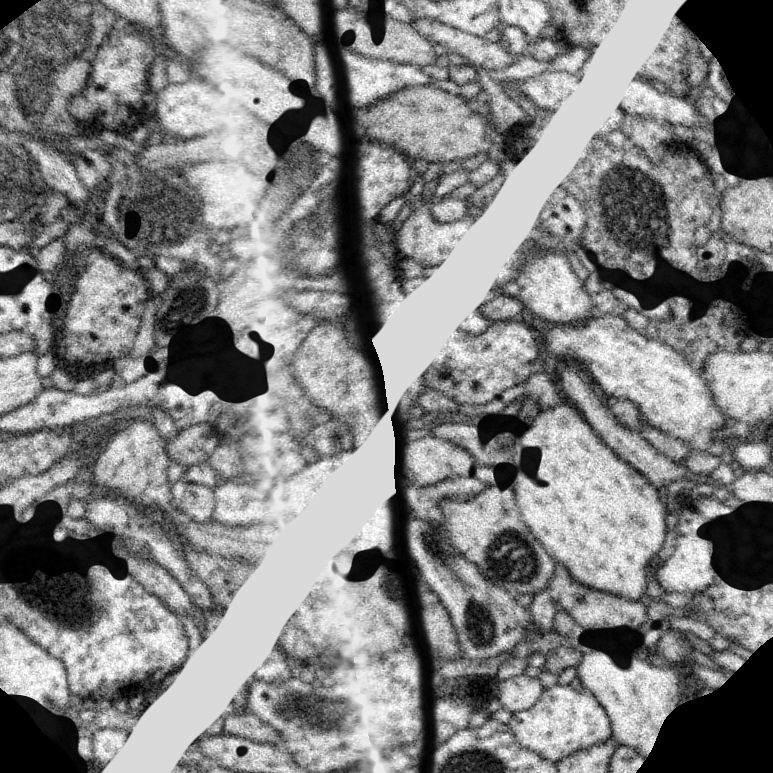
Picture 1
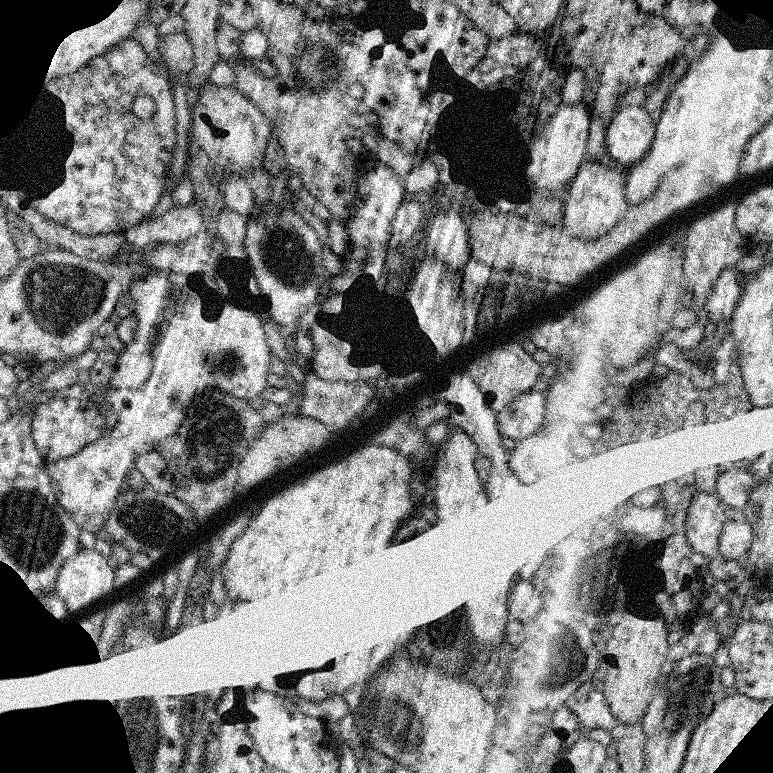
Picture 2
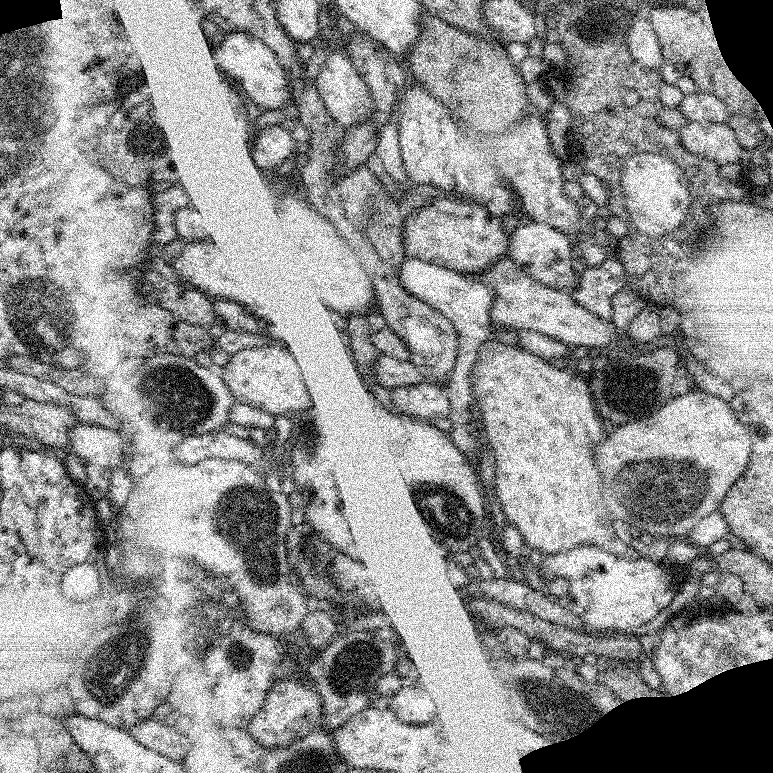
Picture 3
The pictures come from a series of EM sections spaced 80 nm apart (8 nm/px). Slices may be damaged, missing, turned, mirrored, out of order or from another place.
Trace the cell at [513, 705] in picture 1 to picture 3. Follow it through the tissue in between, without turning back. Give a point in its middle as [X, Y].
[413, 703]

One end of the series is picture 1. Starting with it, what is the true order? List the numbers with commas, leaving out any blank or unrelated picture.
1, 2, 3

